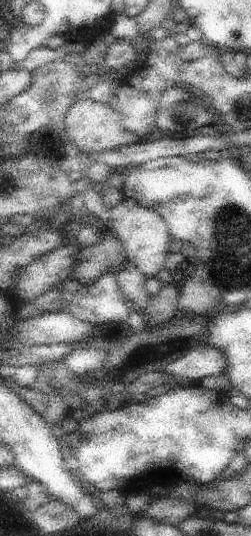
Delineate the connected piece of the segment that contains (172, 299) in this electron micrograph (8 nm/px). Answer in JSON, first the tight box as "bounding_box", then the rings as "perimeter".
{"bounding_box":[146,283,180,326],"perimeter":[[[168,283],[163,284],[160,290],[151,296],[146,308],[146,320],[153,320],[150,326],[167,323],[177,313],[180,293],[178,286]]]}

